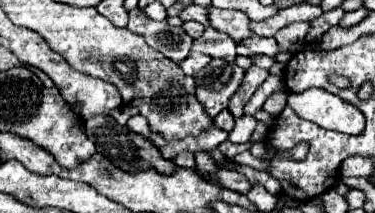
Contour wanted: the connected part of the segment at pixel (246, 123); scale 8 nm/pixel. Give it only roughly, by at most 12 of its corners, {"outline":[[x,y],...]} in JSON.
{"outline":[[245,115],[237,119],[229,141],[247,143],[251,139],[257,119]]}

